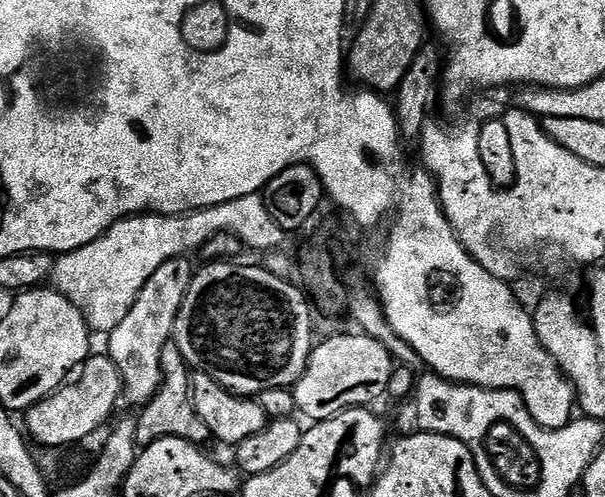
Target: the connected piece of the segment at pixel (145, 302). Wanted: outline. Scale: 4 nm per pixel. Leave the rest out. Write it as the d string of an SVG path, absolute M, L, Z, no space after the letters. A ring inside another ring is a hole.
M180 257L165 261L149 281L145 281L145 289L137 297L133 309L125 313L125 321L117 325L109 333L111 339L105 347L106 354L110 355L123 378L124 404L142 408L157 393L157 389L163 380L161 373L161 349L165 344L172 342L175 334L175 322L177 313L181 309L183 294L189 289L193 266L190 258Z

